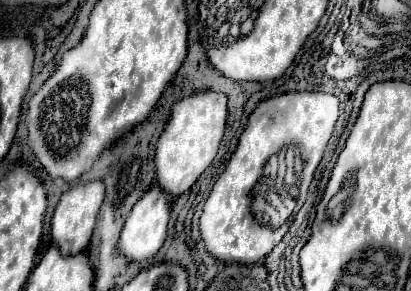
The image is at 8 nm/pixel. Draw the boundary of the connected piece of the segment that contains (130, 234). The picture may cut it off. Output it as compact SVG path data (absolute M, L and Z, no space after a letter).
M154 185L128 215L118 239L118 253L130 261L144 261L154 257L166 239L168 219L170 219L170 197L158 185Z

